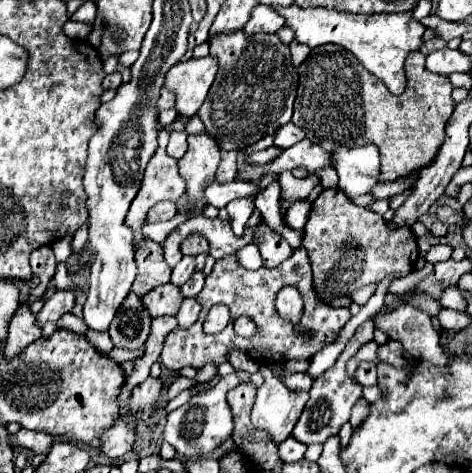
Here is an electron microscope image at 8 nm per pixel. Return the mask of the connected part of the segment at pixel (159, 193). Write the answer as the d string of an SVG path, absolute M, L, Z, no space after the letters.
M165 129L158 134L158 150L152 156L152 160L146 166L142 186L132 200L130 212L126 216L126 224L134 230L134 248L144 238L140 232L146 212L160 200L178 200L184 194L184 180L178 176L176 160L166 154L166 146L170 138L170 132Z

